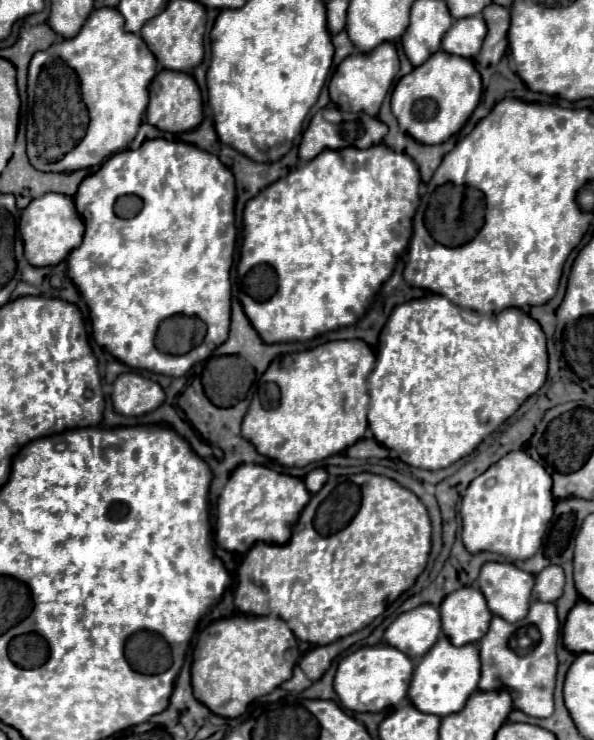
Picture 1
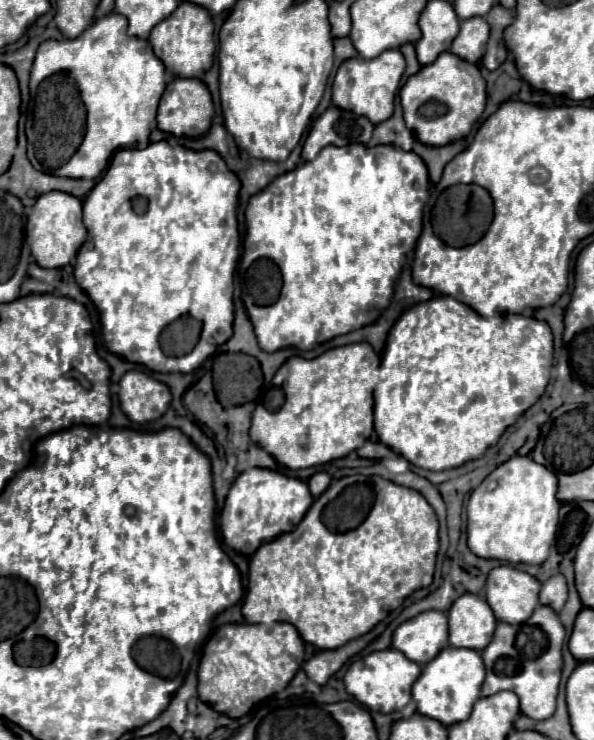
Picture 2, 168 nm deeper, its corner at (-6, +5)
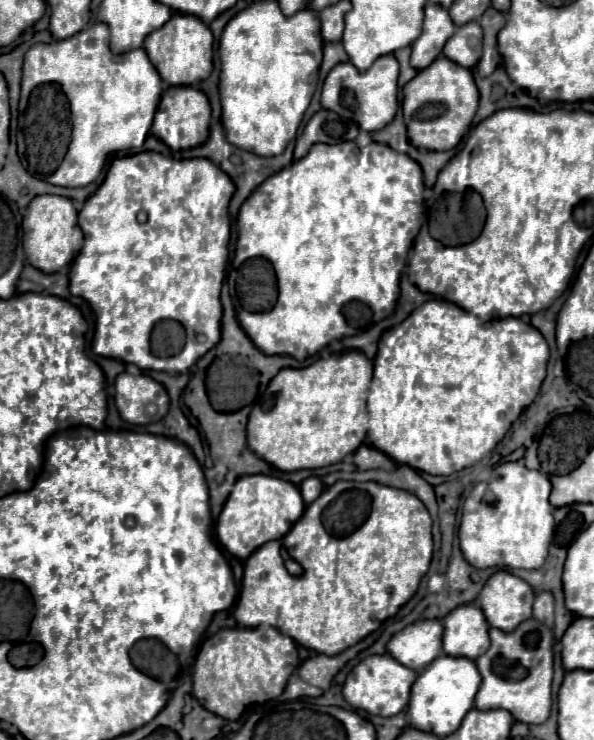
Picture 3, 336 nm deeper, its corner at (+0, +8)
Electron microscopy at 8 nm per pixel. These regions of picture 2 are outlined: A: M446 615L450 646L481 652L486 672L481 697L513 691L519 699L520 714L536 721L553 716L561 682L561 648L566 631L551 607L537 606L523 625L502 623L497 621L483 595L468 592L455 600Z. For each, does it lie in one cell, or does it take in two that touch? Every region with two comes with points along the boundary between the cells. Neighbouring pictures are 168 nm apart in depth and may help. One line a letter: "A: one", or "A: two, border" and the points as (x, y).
A: two, border (498, 622), (490, 641), (482, 651)

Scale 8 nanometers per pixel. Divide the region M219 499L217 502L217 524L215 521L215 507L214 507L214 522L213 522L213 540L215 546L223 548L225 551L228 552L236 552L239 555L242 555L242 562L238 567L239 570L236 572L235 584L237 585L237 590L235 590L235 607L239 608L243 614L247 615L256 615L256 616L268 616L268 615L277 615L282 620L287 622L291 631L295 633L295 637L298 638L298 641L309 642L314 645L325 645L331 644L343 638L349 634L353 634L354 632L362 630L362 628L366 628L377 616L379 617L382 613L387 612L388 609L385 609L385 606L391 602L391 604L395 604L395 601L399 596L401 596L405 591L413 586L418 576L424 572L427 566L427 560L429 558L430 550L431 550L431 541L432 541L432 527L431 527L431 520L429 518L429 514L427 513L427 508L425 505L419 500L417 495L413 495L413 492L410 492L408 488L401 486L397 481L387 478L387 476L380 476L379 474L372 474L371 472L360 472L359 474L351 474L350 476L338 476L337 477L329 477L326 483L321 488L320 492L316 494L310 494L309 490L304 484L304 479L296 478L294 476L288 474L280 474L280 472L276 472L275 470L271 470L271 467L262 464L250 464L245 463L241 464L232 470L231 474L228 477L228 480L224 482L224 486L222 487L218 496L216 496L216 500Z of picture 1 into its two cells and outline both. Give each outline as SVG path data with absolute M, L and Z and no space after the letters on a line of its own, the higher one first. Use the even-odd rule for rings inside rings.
M245 463L235 467L216 496L219 502L217 524L214 507L215 546L244 556L258 541L285 544L291 537L292 526L296 524L311 496L302 478L280 474L262 464Z
M360 472L350 476L329 477L321 488L320 492L312 494L309 503L301 511L301 515L296 524L292 526L291 537L285 544L270 544L258 541L253 544L249 551L242 557L242 562L236 572L235 584L235 607L239 608L243 614L268 616L277 615L287 622L291 631L295 633L298 641L309 642L314 645L331 644L349 634L366 628L377 616L387 612L385 606L395 601L405 591L413 586L418 576L424 572L427 566L432 541L432 527L427 508L419 500L417 495L413 495L408 488L401 486L397 481L372 474L371 472Z

